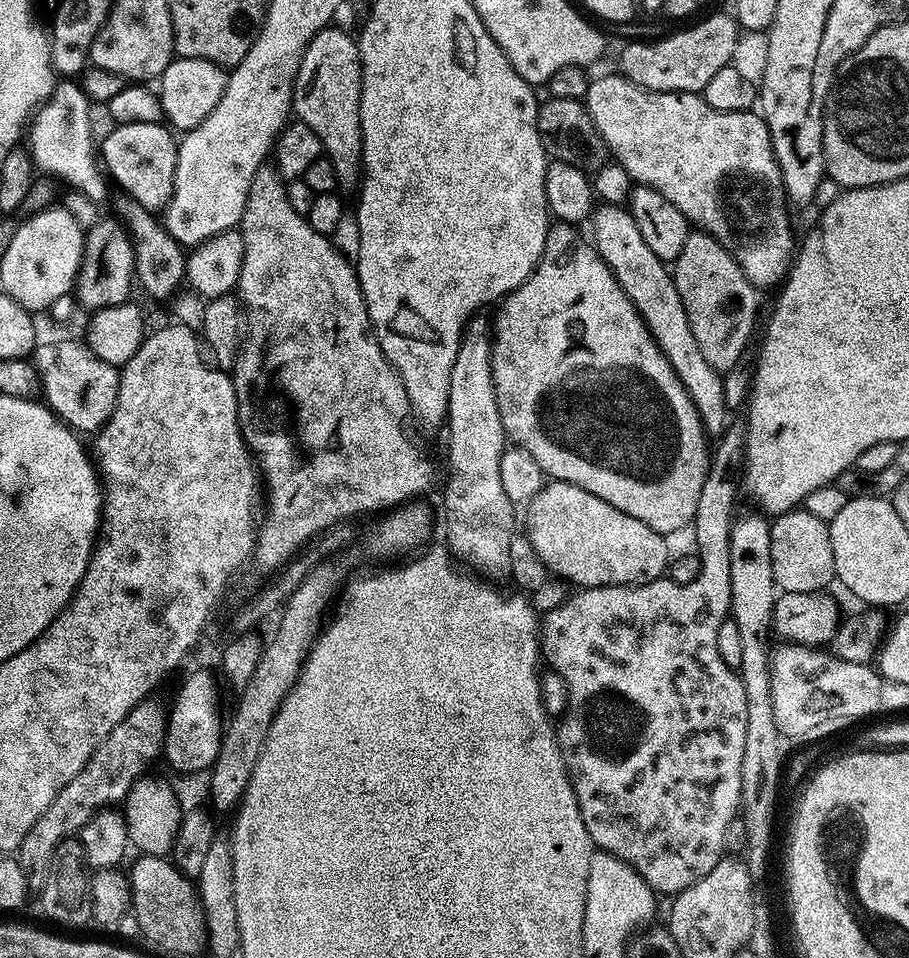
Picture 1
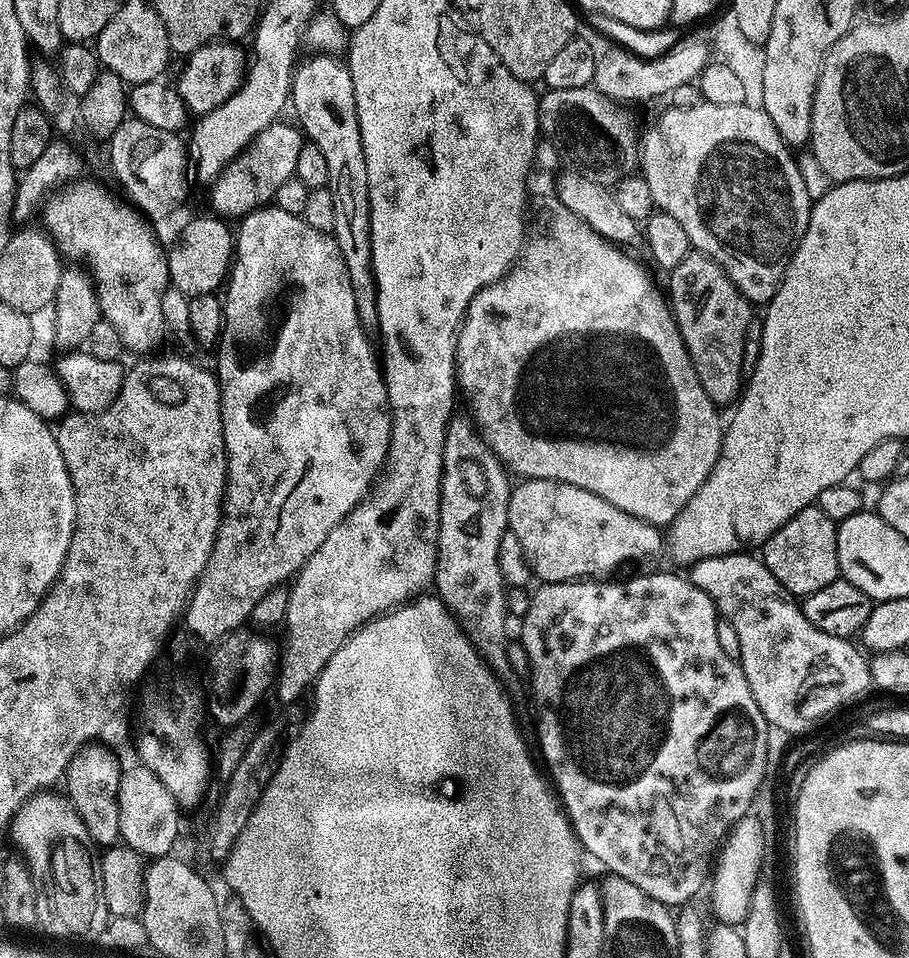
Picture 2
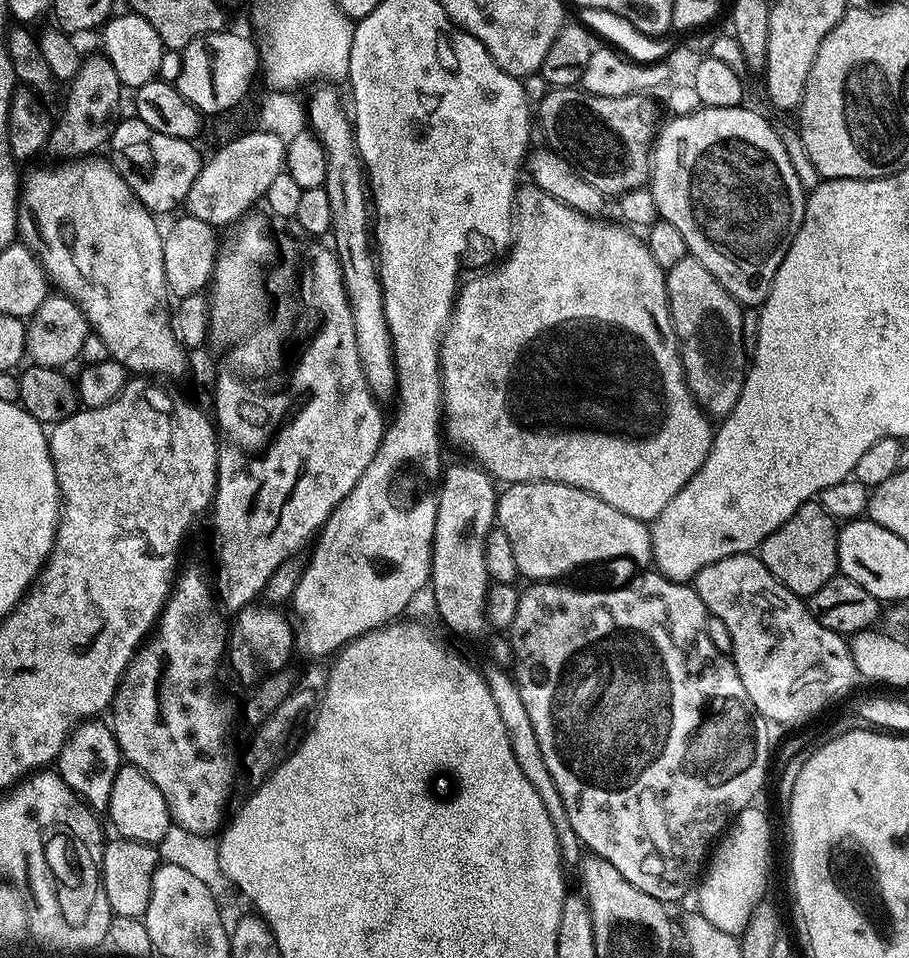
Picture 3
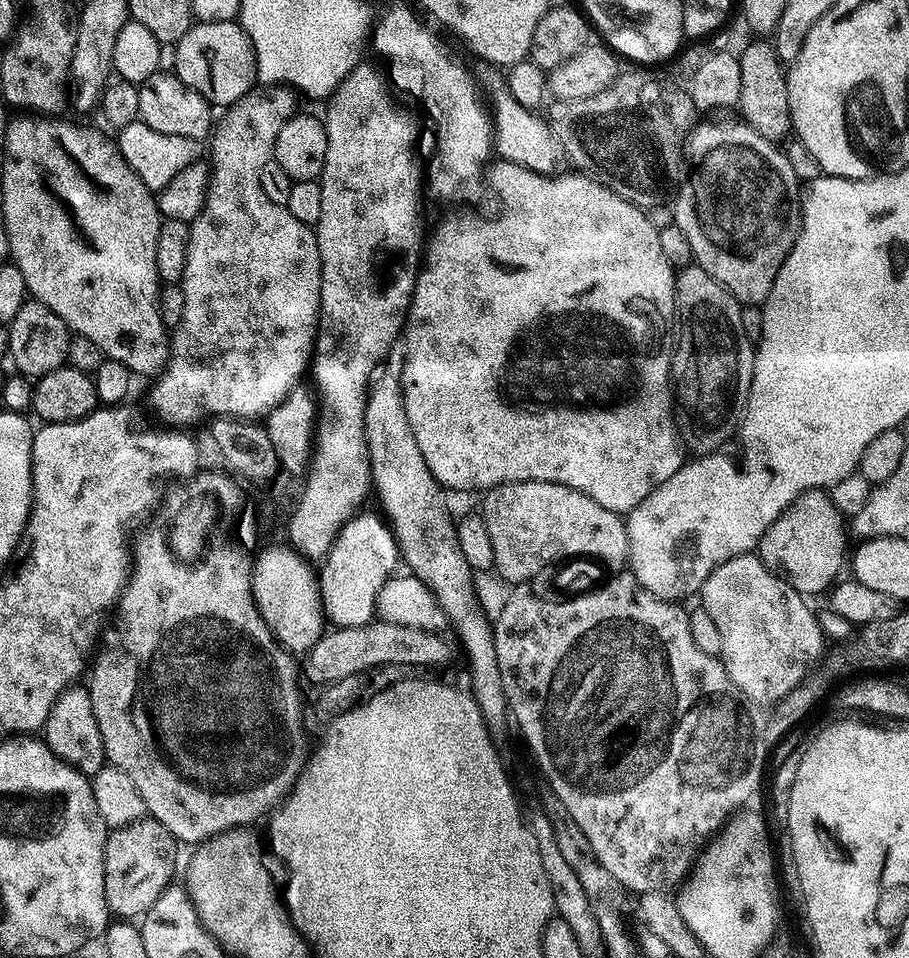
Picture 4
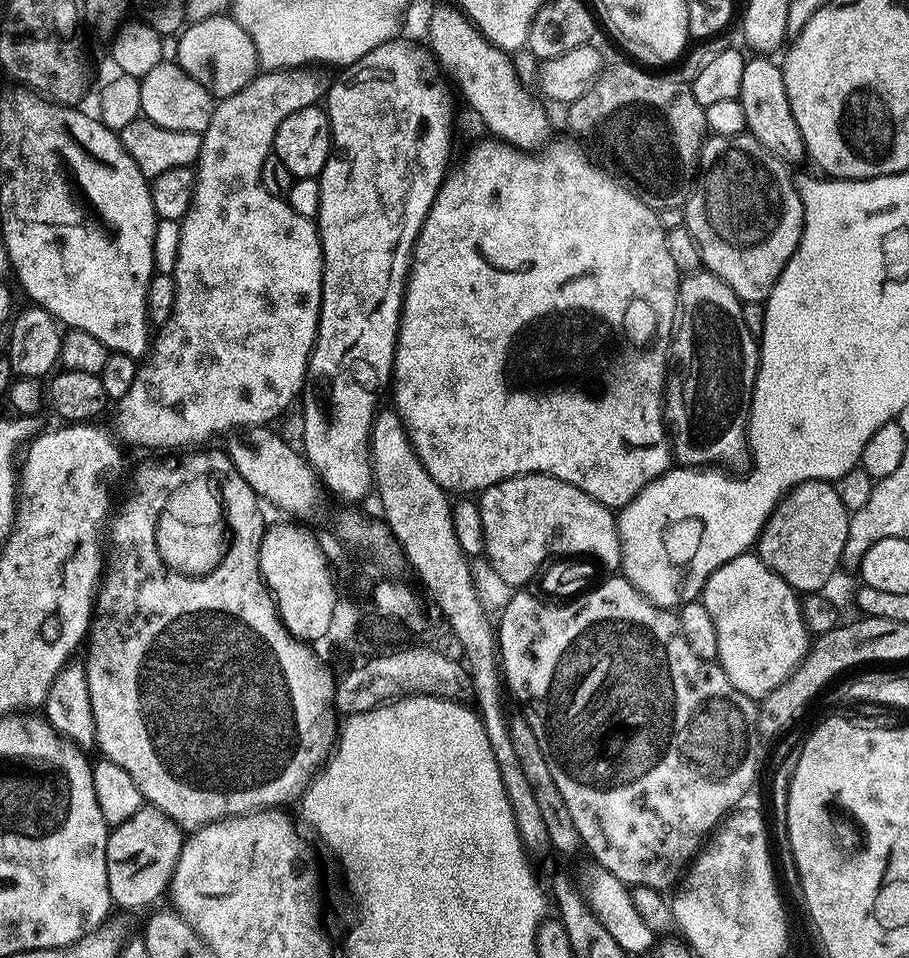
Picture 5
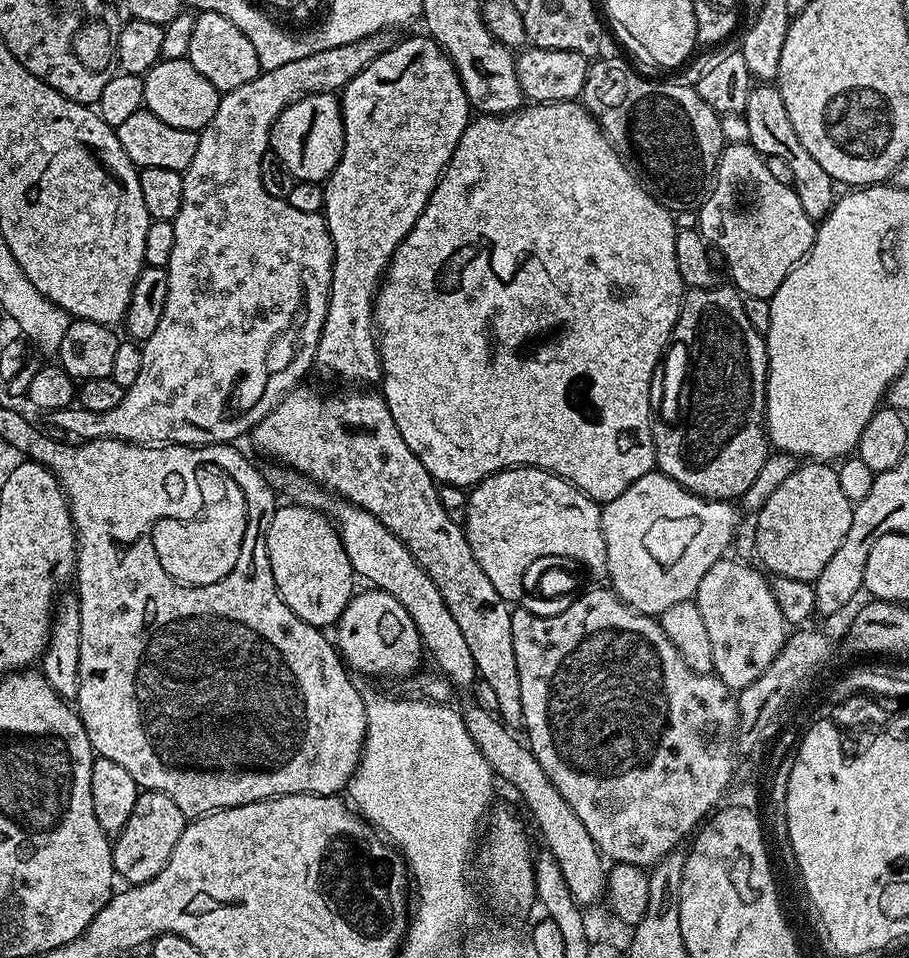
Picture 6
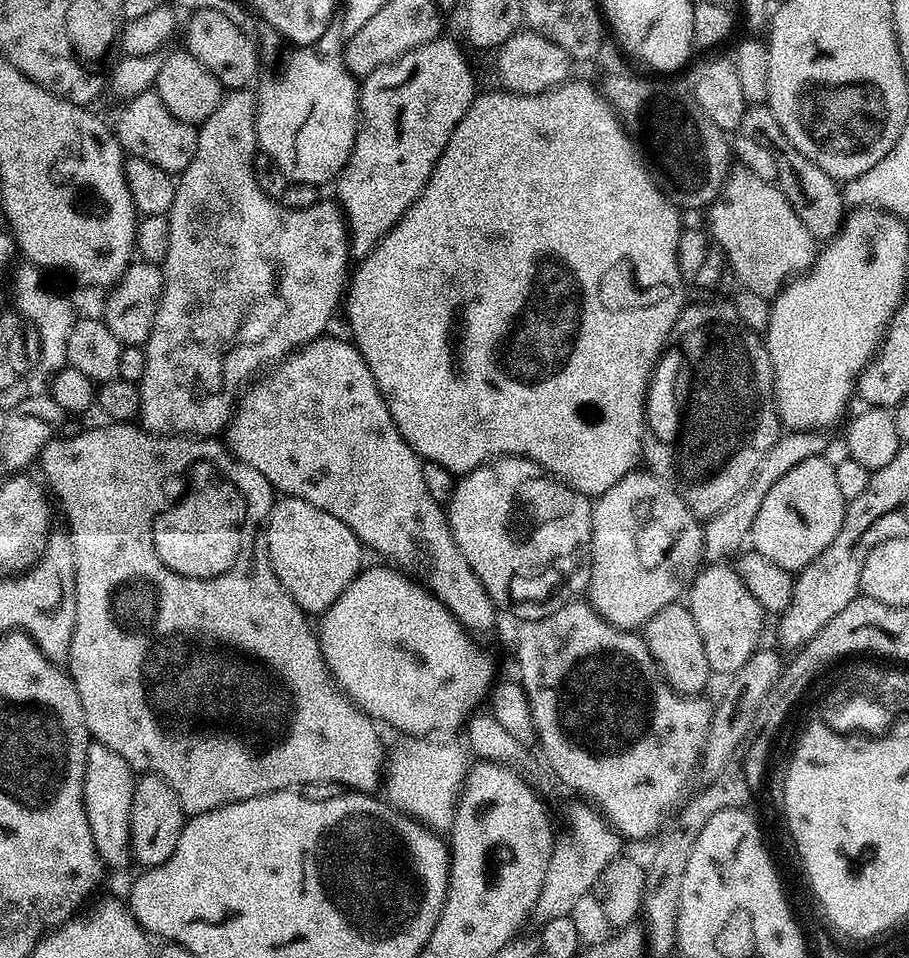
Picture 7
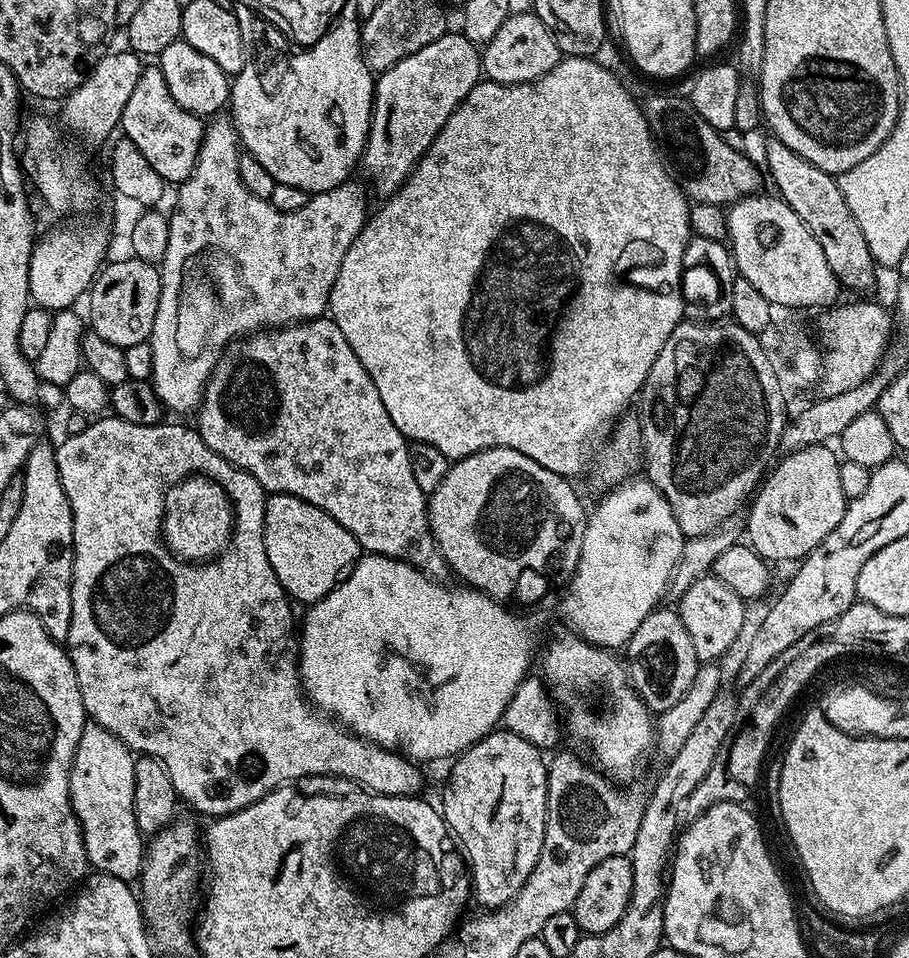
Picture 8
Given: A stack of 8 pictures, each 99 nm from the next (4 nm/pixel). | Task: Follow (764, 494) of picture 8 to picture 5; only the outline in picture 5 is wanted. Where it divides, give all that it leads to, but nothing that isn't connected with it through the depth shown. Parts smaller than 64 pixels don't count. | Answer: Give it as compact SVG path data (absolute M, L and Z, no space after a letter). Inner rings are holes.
M807 480L796 485L768 516L758 541L758 555L797 593L819 593L841 567L850 513L838 498L835 483Z

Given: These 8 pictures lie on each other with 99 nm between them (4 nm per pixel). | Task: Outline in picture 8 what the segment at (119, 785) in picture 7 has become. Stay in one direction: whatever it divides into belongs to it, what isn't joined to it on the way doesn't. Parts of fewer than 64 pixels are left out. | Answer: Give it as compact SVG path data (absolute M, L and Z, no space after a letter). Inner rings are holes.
M85 723L70 770L70 802L84 835L89 865L95 871L105 872L114 878L122 878L129 882L139 881L146 855L145 837L140 835L134 822L135 765L136 756L117 736L110 734L110 730L106 730L100 724Z

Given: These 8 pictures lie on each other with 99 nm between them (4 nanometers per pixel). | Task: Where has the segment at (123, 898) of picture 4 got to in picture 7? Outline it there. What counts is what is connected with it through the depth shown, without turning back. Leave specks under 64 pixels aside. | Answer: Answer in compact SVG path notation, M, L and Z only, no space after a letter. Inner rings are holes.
M144 774L133 783L132 801L130 802L130 856L140 863L141 869L156 868L174 854L174 846L178 846L178 838L186 823L186 813L180 804L178 794L174 794L171 786L160 776Z

